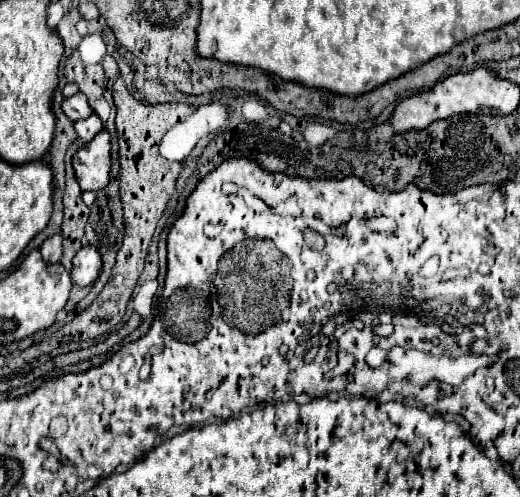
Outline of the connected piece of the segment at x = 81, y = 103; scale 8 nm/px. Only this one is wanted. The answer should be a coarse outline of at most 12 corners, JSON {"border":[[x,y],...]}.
{"border":[[84,93],[66,97],[62,109],[72,121],[90,117]]}

